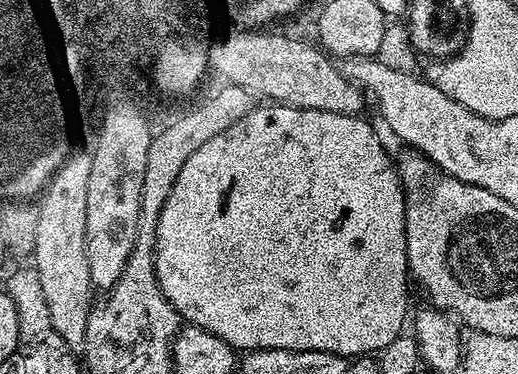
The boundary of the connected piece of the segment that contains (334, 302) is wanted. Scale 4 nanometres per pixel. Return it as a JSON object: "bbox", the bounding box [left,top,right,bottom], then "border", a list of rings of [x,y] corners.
{"bbox":[152,103,411,358],"border":[[[270,103],[268,106],[257,106],[251,114],[247,114],[243,118],[239,118],[239,122],[235,126],[227,126],[227,130],[223,130],[219,134],[215,134],[215,138],[211,138],[211,142],[203,142],[203,146],[199,146],[199,150],[195,150],[195,154],[191,154],[187,158],[187,162],[183,162],[183,170],[179,170],[179,176],[175,178],[175,184],[171,186],[171,192],[167,194],[167,200],[161,208],[161,212],[157,215],[155,225],[155,233],[157,232],[157,245],[152,245],[153,254],[153,273],[157,276],[157,287],[160,288],[162,295],[165,296],[171,307],[173,307],[182,321],[188,322],[194,328],[202,328],[219,338],[223,342],[227,342],[235,350],[260,350],[262,348],[270,348],[271,350],[287,350],[288,352],[330,352],[336,356],[344,356],[346,358],[356,358],[366,354],[380,353],[382,348],[386,348],[395,337],[402,335],[404,326],[407,324],[407,316],[405,320],[405,293],[411,289],[411,277],[406,262],[405,250],[405,207],[404,193],[400,187],[400,181],[395,173],[394,163],[389,160],[385,154],[385,148],[381,145],[379,137],[373,133],[373,128],[367,121],[361,120],[360,115],[347,116],[345,114],[331,114],[327,110],[307,110],[306,108],[292,108],[286,104]]]}

